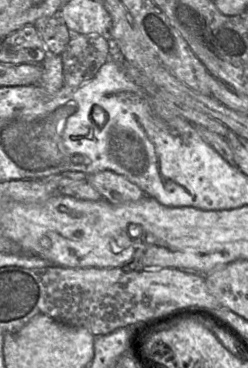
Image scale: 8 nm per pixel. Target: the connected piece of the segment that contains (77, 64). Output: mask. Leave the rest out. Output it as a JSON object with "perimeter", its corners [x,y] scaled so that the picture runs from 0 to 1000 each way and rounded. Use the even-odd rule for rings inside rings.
{"perimeter":[[[290,92],[266,133],[242,147],[254,174],[254,231],[306,242],[375,215],[407,179],[452,152],[452,122],[448,101]]]}

